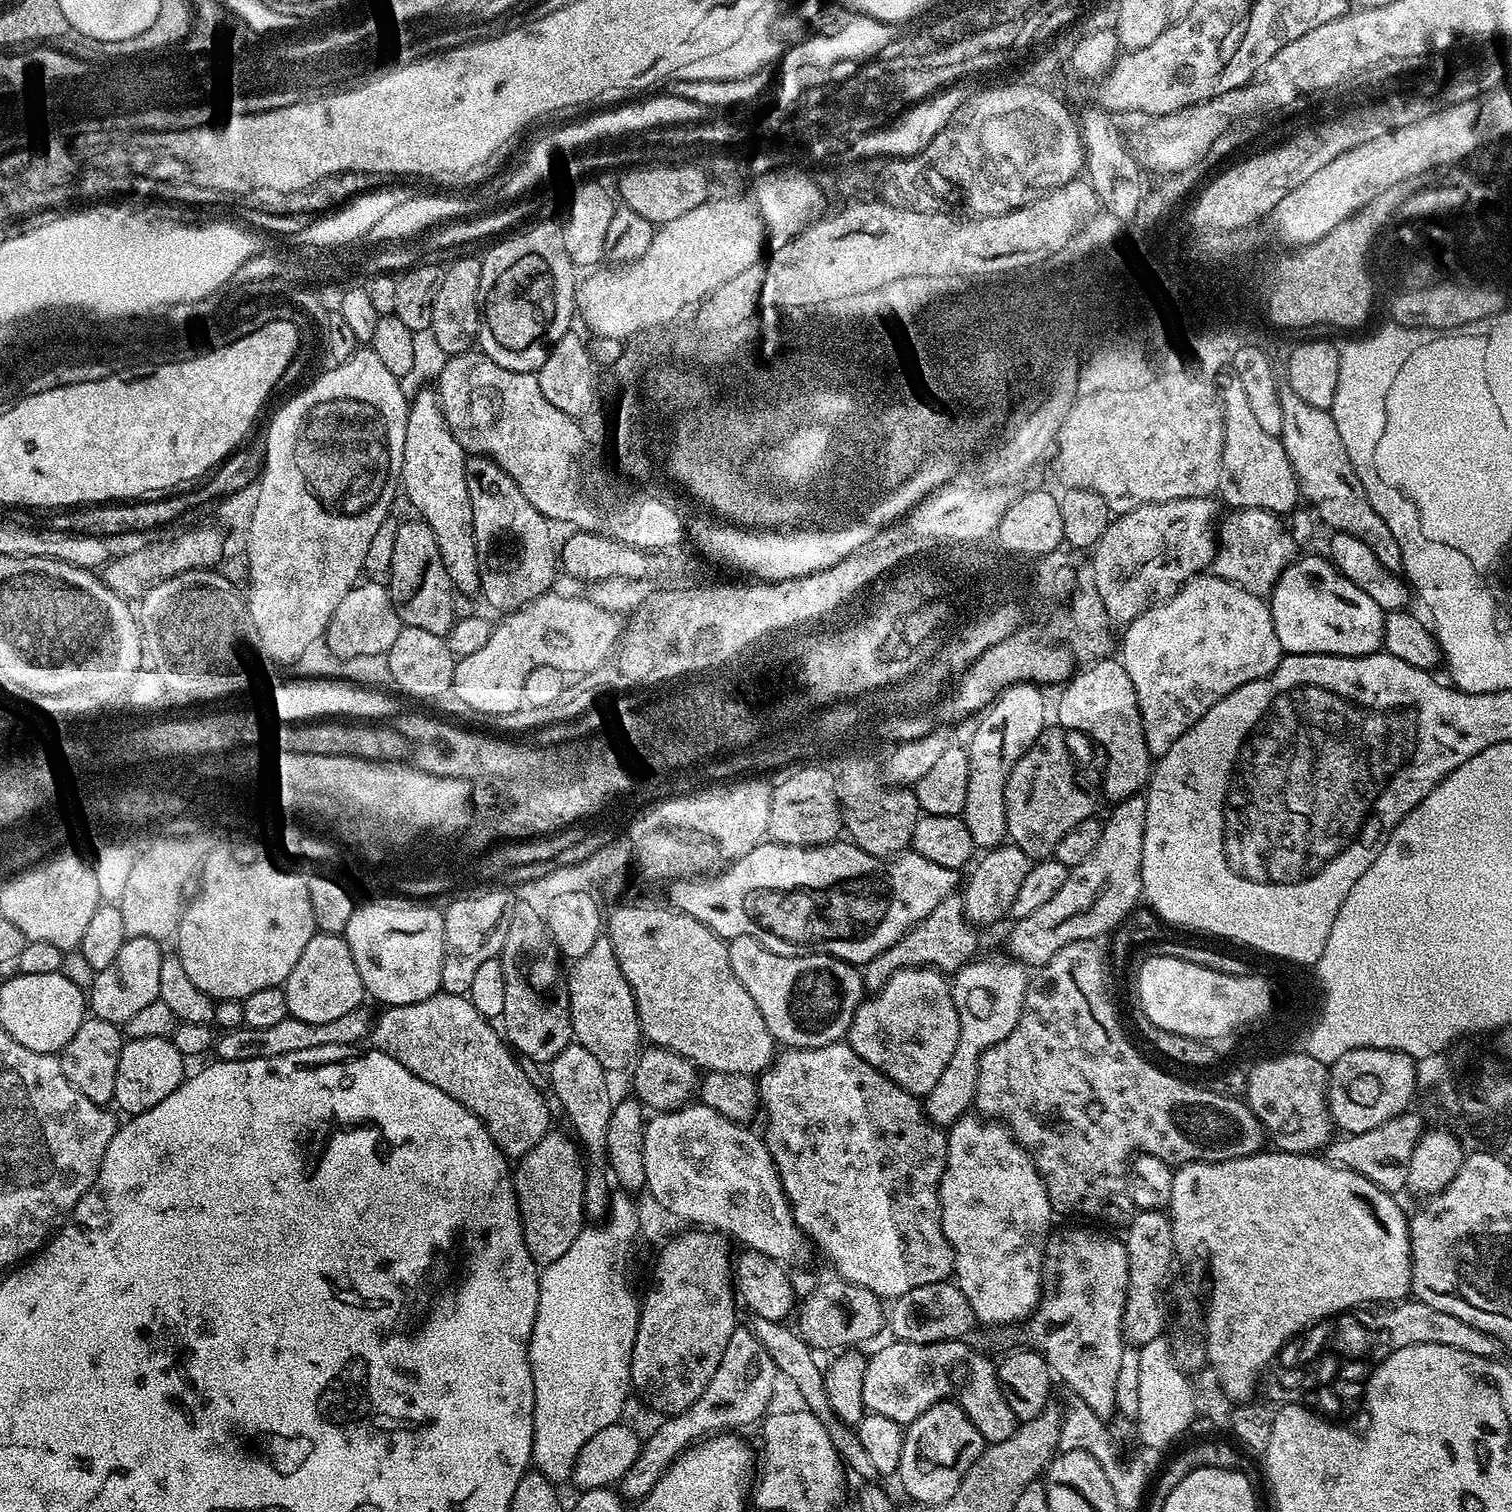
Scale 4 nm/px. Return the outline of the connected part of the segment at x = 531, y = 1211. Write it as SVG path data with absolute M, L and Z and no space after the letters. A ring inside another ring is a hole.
M550 1130L519 1159L513 1171L526 1248L540 1268L562 1258L586 1224L583 1206L586 1168L577 1143L569 1138Z

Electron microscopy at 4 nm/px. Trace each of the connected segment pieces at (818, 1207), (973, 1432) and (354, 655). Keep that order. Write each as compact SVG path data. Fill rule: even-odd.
M846 1042L817 1048L784 1048L770 1067L759 1073L758 1085L762 1116L764 1114L765 1120L763 1142L773 1156L774 1166L777 1167L781 1184L788 1196L788 1203L792 1205L793 1217L808 1240L828 1255L829 1262L836 1267L835 1275L839 1279L864 1286L884 1302L891 1302L902 1294L910 1294L910 1290L918 1286L930 1286L934 1282L948 1280L956 1267L956 1255L952 1253L950 1242L942 1230L940 1213L940 1179L946 1166L948 1134L943 1127L933 1124L927 1116L921 1097L907 1092L889 1076L870 1066L870 1062L863 1060ZM912 1208L924 1216L929 1216L932 1224L912 1224Z
M949 1398L932 1404L930 1410L926 1410L915 1422L907 1425L904 1434L902 1462L898 1475L902 1480L902 1486L905 1487L905 1497L918 1504L941 1504L954 1498L954 1490L958 1490L962 1478L966 1478L970 1466L974 1466L976 1459L984 1453L985 1447L986 1441L982 1434L978 1434L978 1426L970 1422L970 1418L955 1399Z
M363 582L353 585L339 602L324 635L324 644L338 660L358 660L370 655L384 656L394 644L402 623L383 583Z

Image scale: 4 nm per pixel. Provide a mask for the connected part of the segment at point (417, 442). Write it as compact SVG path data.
M425 386L410 400L408 425L406 426L406 446L400 483L402 492L408 495L410 503L416 507L415 515L428 524L437 539L438 554L442 566L450 576L452 587L457 593L480 592L480 571L478 570L478 550L474 542L474 518L470 510L470 494L466 486L466 453L454 434L444 423L444 411L440 405L440 394L435 387Z

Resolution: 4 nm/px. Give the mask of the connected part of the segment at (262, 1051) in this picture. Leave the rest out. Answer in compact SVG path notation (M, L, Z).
M361 1006L350 1010L350 1014L342 1014L342 1018L334 1018L334 1022L308 1023L293 1016L287 1016L277 1025L267 1029L245 1028L225 1031L214 1044L215 1055L226 1061L249 1061L250 1058L280 1057L282 1054L296 1053L298 1050L313 1049L324 1045L354 1046L371 1031L373 1017L368 1016L367 1007Z

